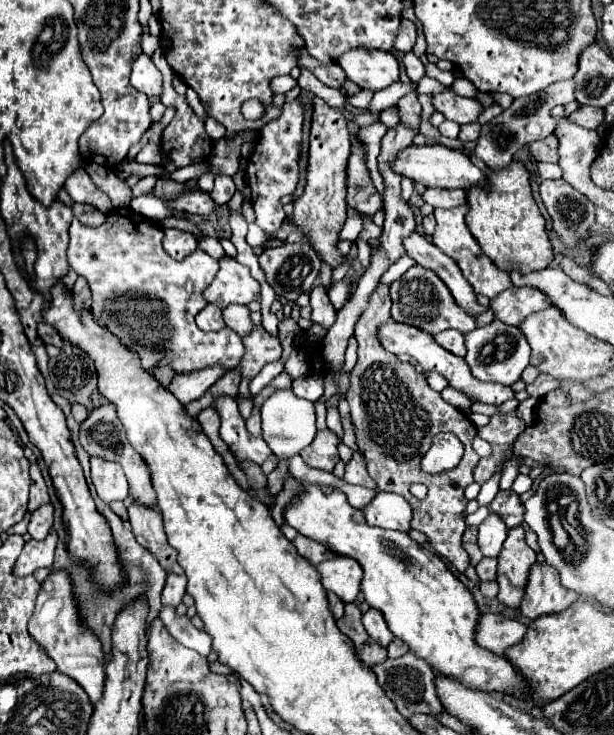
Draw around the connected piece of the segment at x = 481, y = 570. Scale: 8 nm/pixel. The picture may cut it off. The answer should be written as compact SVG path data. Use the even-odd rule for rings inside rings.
M483 557L483 559L477 563L475 571L477 571L477 575L479 575L481 581L495 581L495 577L497 577L497 559L493 559L493 557Z

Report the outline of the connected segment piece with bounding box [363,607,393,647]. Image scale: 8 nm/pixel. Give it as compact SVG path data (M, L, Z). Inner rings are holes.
M373 607L363 615L363 625L365 625L367 633L369 633L377 643L381 643L383 647L389 645L389 641L393 639L393 633L389 631L383 615L379 615L377 609L373 609Z

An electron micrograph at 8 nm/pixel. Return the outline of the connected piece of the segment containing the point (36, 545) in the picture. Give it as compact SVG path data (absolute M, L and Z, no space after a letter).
M51 529L51 533L43 541L27 541L17 563L15 563L15 575L25 577L31 575L39 567L51 567L53 557L55 557L55 547L57 547L57 531Z

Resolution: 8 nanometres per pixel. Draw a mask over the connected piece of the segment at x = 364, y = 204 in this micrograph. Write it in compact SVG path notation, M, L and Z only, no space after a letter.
M351 133L351 139L353 145L351 145L351 157L347 165L347 205L353 211L375 215L381 209L381 195L375 189L367 167L365 145L357 137L357 133Z

